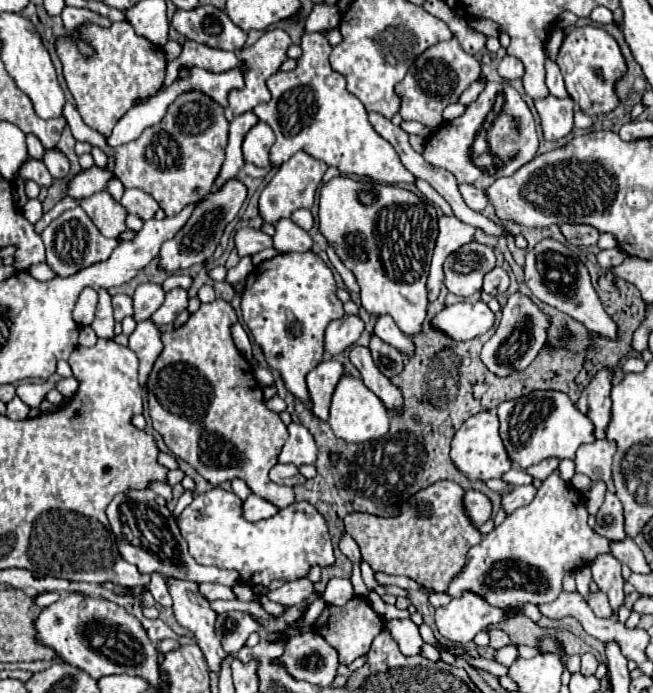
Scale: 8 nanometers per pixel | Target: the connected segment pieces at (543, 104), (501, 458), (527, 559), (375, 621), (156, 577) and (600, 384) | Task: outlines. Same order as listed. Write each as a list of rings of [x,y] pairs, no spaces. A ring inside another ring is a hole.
[[[548,96],[544,100],[536,100],[534,104],[536,104],[536,110],[542,120],[542,130],[544,130],[546,140],[560,140],[572,132],[574,102],[570,98],[560,100],[560,98]]]
[[[494,410],[488,412],[478,412],[470,416],[464,426],[456,432],[452,440],[452,450],[450,456],[456,464],[458,470],[462,470],[470,480],[490,480],[490,478],[500,478],[504,472],[508,472],[514,464],[508,460],[508,452],[504,452],[504,444],[500,440],[498,432],[498,416]]]
[[[558,470],[552,472],[538,488],[532,504],[518,508],[468,552],[466,566],[448,584],[446,592],[460,598],[464,590],[472,590],[498,608],[556,600],[562,592],[564,572],[584,568],[600,554],[610,554],[608,540],[594,534],[586,520],[582,494],[574,492],[574,486],[564,482]]]
[[[352,598],[346,606],[338,608],[338,606],[328,606],[320,618],[316,620],[316,632],[338,652],[338,660],[340,664],[350,664],[352,660],[356,660],[358,656],[364,656],[370,650],[372,640],[376,638],[376,634],[380,634],[384,628],[382,618],[372,610],[372,606],[364,600],[364,598]]]
[[[158,572],[152,574],[152,582],[150,582],[148,590],[152,592],[154,600],[156,600],[160,606],[164,606],[164,608],[170,608],[170,606],[172,606],[172,598],[170,598],[170,592],[168,592],[168,588],[166,588],[166,582],[164,582],[162,574],[158,574]]]
[[[602,368],[594,374],[590,384],[582,390],[580,400],[576,402],[578,410],[586,414],[596,426],[596,438],[604,438],[604,426],[610,420],[610,370]]]

